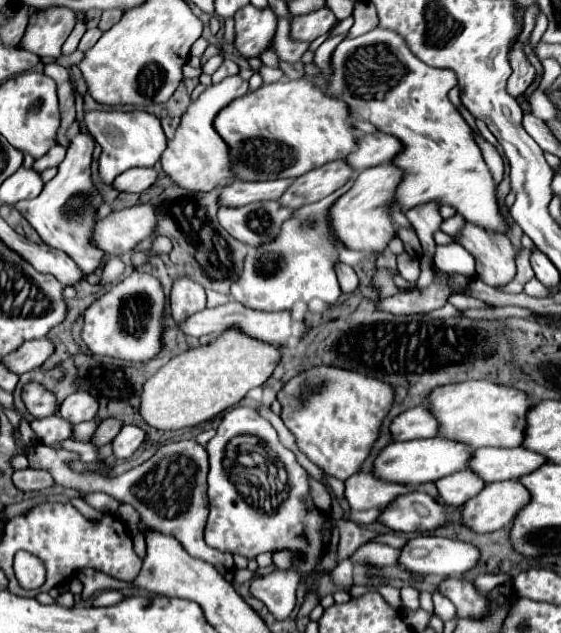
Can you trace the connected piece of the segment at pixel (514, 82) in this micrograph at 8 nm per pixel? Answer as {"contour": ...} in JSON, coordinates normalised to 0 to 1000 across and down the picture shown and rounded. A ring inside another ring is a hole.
{"contour":[[[922,63],[911,73],[911,79],[907,79],[907,101],[914,107],[914,117],[911,117],[907,130],[904,130],[904,142],[907,142],[911,152],[925,152],[925,148],[932,148],[947,136],[947,130],[954,123],[954,107],[939,95],[939,88],[932,82],[932,66],[929,63]]]}

